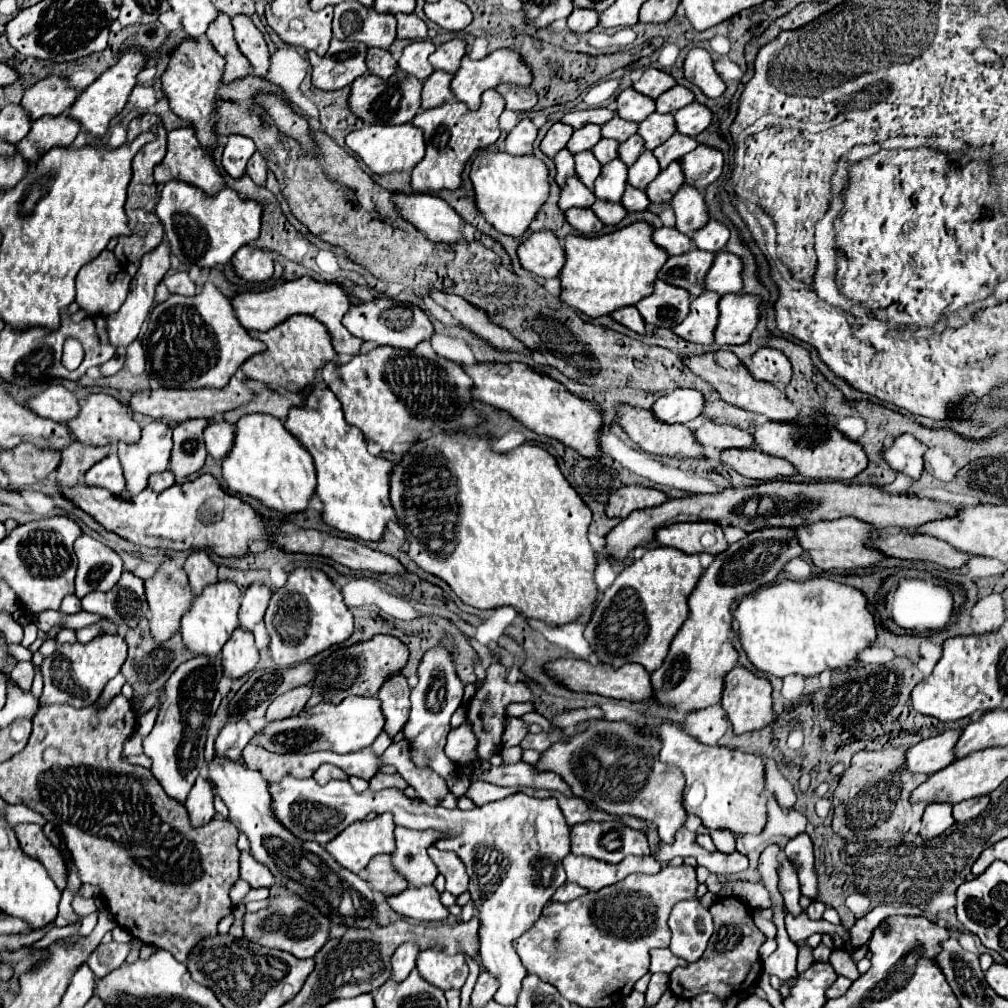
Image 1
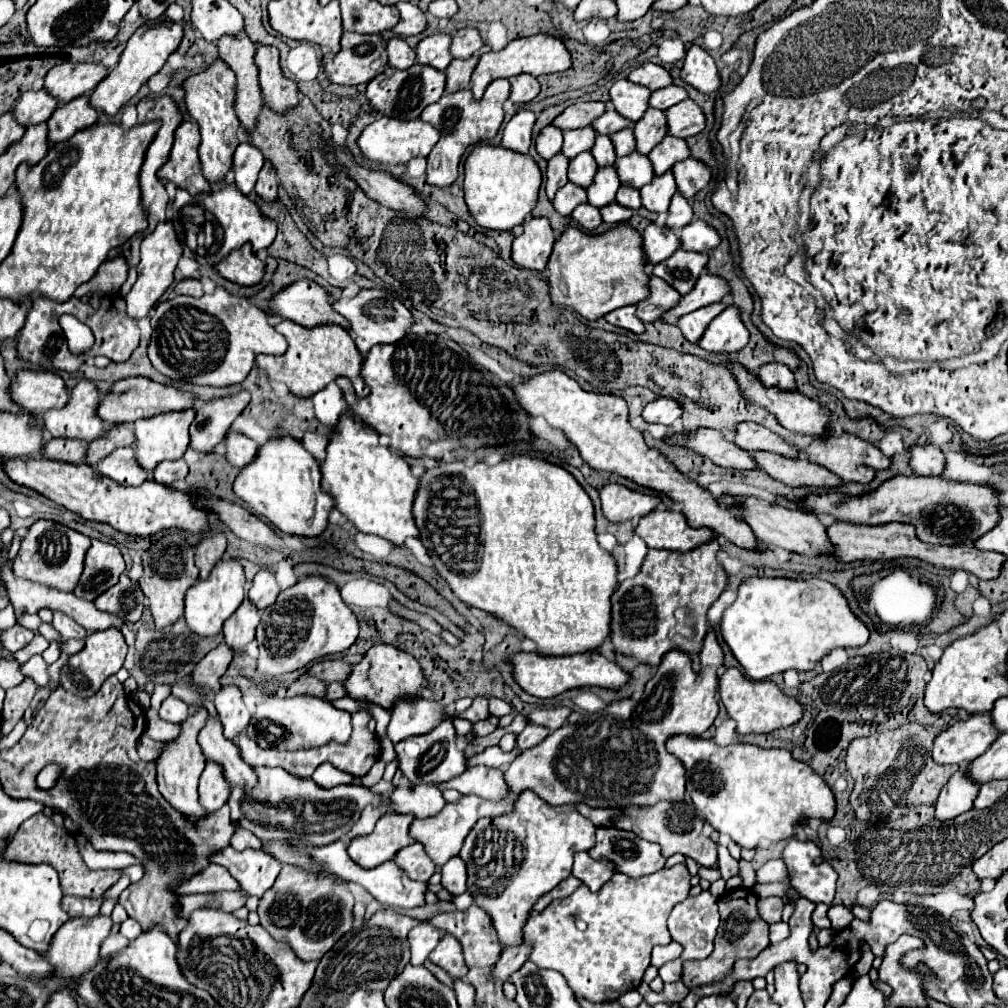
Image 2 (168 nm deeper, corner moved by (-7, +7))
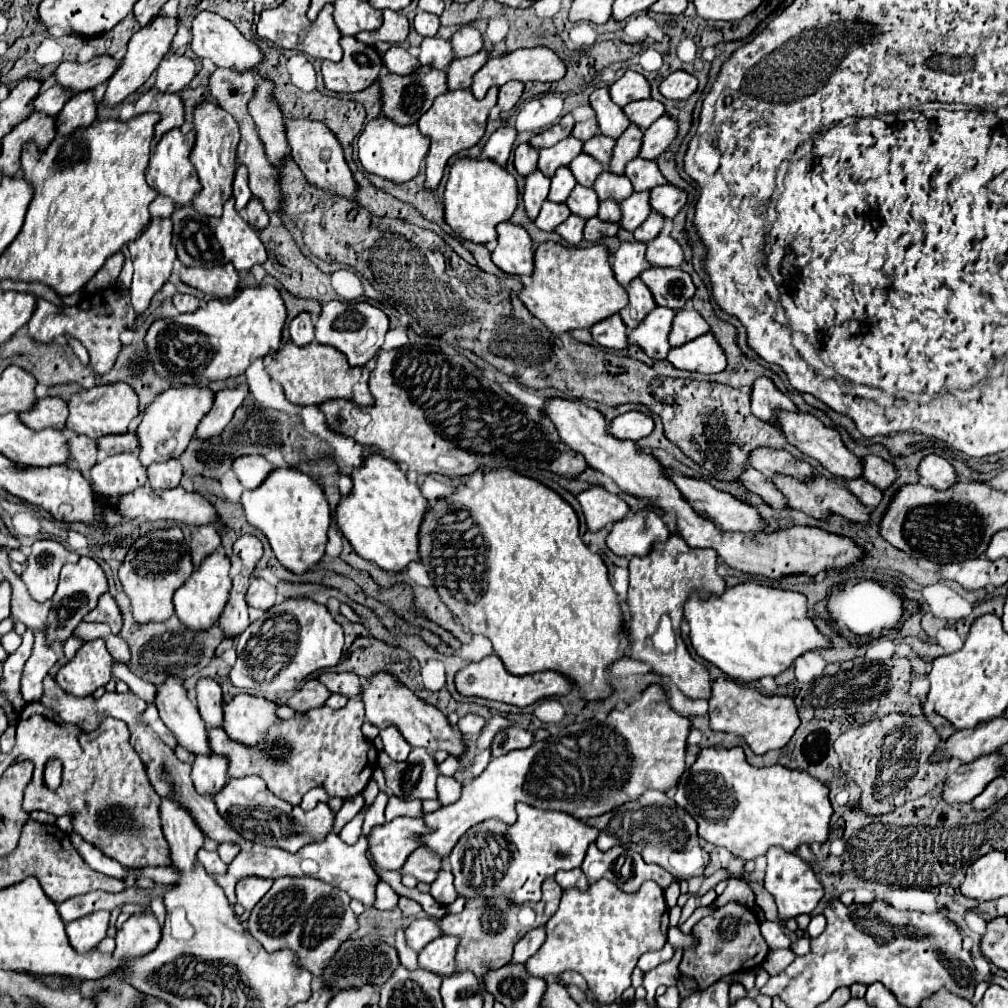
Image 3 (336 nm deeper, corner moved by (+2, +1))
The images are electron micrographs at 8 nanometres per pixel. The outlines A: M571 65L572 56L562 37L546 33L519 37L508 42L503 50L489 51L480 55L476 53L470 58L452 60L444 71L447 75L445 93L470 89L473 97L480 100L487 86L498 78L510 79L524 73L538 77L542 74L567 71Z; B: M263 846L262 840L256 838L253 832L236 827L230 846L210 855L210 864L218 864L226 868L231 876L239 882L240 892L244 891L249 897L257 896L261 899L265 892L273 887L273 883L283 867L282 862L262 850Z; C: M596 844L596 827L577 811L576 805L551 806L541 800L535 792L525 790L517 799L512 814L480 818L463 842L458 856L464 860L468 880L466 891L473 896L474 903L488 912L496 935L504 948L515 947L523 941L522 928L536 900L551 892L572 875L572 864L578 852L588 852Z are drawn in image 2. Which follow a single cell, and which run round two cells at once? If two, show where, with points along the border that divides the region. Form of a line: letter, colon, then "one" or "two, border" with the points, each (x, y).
A: two, border (480, 55), (470, 77), (470, 88)
B: two, border (230, 844), (237, 850), (247, 848), (261, 849)
C: one

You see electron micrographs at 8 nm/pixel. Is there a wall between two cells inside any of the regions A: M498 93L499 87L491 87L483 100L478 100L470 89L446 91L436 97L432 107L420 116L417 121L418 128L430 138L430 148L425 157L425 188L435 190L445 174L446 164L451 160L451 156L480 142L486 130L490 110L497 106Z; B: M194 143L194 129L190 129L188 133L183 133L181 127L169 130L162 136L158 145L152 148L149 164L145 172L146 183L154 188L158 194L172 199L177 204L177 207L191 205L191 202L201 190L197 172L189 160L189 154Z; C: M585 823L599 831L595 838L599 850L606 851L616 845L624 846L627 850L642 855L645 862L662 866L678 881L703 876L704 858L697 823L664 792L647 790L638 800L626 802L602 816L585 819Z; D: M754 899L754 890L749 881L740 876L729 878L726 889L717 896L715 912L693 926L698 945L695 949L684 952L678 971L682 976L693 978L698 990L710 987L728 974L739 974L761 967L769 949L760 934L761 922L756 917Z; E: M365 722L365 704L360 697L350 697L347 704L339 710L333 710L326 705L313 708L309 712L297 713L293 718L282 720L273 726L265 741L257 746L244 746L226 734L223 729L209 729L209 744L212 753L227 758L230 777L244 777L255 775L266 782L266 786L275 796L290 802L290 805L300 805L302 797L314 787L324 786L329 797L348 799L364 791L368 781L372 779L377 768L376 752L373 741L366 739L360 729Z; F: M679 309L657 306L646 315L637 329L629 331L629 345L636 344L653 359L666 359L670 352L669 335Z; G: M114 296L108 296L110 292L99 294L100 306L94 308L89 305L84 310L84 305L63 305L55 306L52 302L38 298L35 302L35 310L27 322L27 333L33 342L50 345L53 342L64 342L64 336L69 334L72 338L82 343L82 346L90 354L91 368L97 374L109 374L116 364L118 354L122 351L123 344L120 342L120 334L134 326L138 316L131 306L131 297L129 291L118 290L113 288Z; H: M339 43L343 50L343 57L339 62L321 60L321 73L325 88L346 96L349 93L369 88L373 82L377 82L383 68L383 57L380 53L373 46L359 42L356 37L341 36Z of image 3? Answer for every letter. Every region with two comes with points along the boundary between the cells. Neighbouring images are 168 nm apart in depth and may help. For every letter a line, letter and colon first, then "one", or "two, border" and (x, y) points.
A: one
B: one
C: one
D: two, border (717, 907), (730, 900), (734, 900), (754, 909)
E: one
F: one
G: one
H: one

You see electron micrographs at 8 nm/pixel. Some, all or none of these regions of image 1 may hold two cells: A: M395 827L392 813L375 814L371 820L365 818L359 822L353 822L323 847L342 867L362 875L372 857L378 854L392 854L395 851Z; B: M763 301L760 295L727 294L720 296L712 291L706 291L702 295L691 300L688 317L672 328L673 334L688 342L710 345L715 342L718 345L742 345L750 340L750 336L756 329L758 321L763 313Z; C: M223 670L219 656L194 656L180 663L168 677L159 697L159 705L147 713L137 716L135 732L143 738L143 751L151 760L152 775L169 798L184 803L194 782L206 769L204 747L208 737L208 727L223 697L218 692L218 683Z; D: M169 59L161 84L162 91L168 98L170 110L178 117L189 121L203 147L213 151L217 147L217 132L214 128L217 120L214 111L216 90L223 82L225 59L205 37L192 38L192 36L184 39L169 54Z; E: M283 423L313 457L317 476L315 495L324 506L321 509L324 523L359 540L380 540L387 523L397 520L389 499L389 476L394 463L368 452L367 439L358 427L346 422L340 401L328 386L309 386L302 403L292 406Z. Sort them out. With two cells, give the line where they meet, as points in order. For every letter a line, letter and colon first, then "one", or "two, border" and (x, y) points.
A: one
B: two, border (721, 296), (718, 302), (719, 318), (714, 330), (715, 341)
C: two, border (157, 707), (158, 712), (155, 716), (153, 727), (145, 738)
D: one
E: one

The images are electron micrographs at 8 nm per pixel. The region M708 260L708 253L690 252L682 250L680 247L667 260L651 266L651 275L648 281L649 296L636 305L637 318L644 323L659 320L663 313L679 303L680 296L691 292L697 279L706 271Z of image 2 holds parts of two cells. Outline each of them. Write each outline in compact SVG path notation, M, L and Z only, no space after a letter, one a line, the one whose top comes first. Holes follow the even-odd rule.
M680 247L667 260L651 266L651 274L665 280L683 296L691 292L697 279L706 271L708 260L708 253L690 252Z
M650 275L648 281L649 296L636 305L636 315L641 322L649 323L659 320L663 313L679 303L680 294L663 280Z

